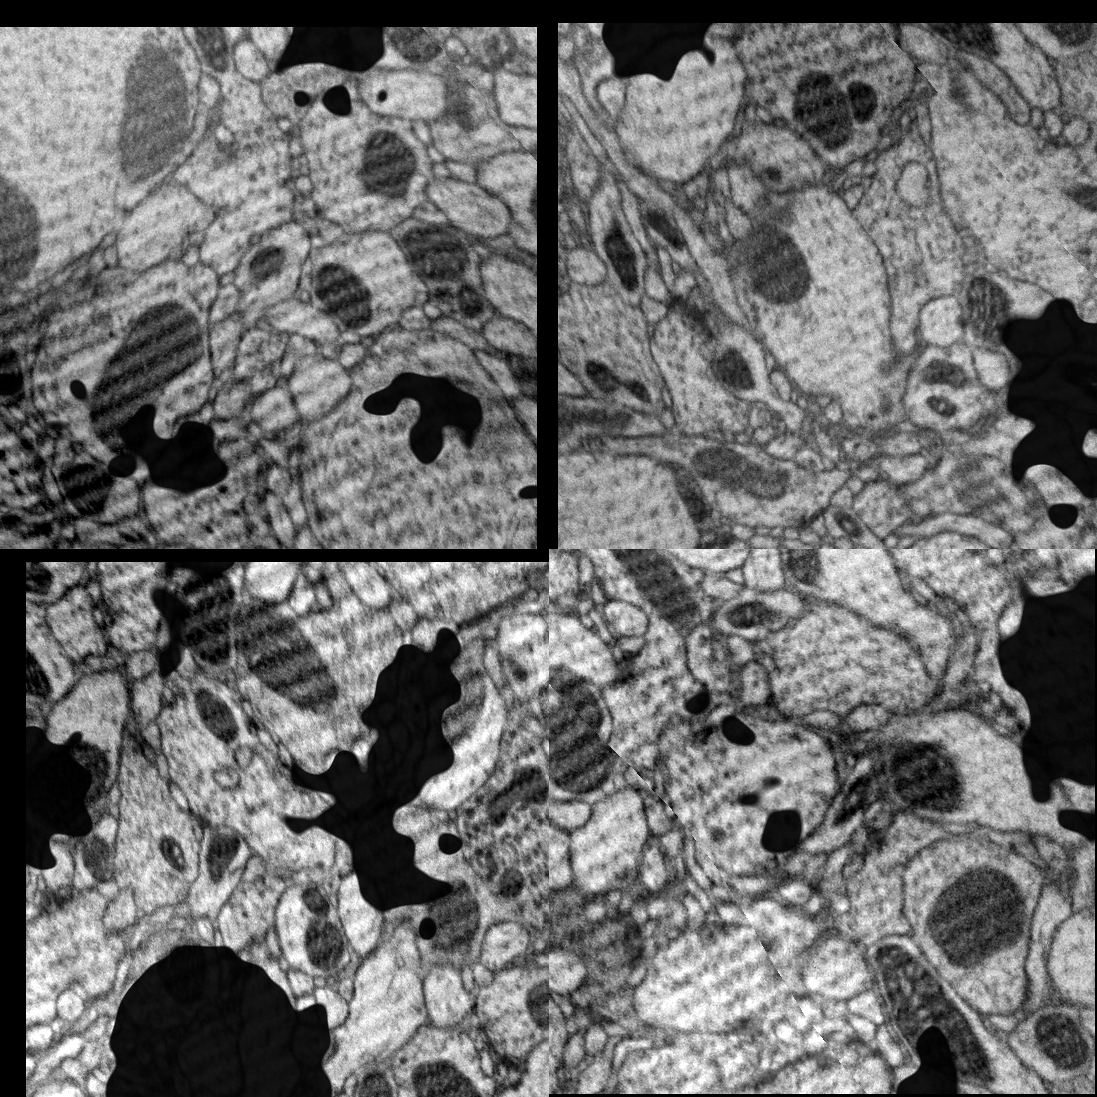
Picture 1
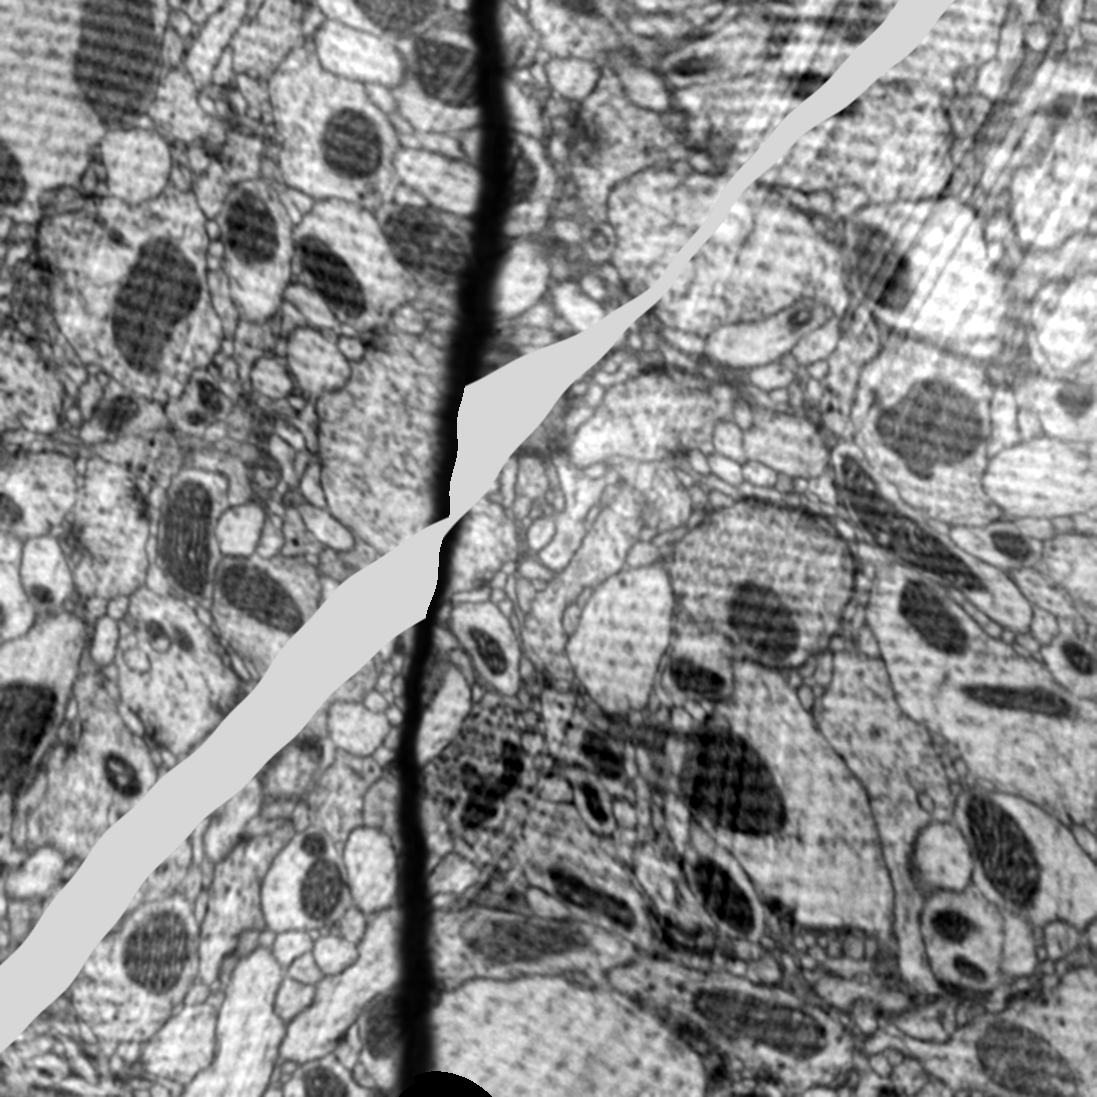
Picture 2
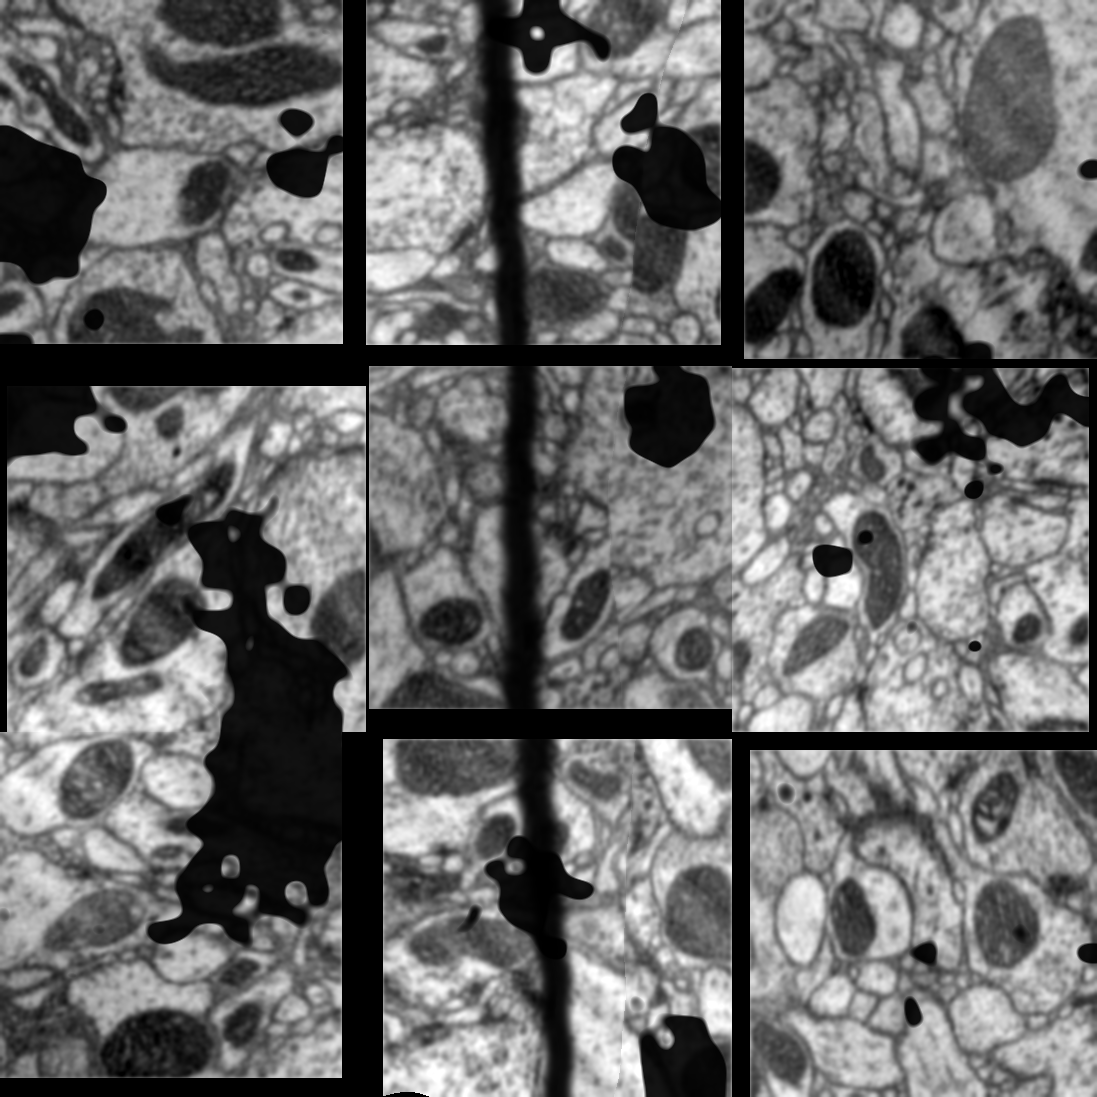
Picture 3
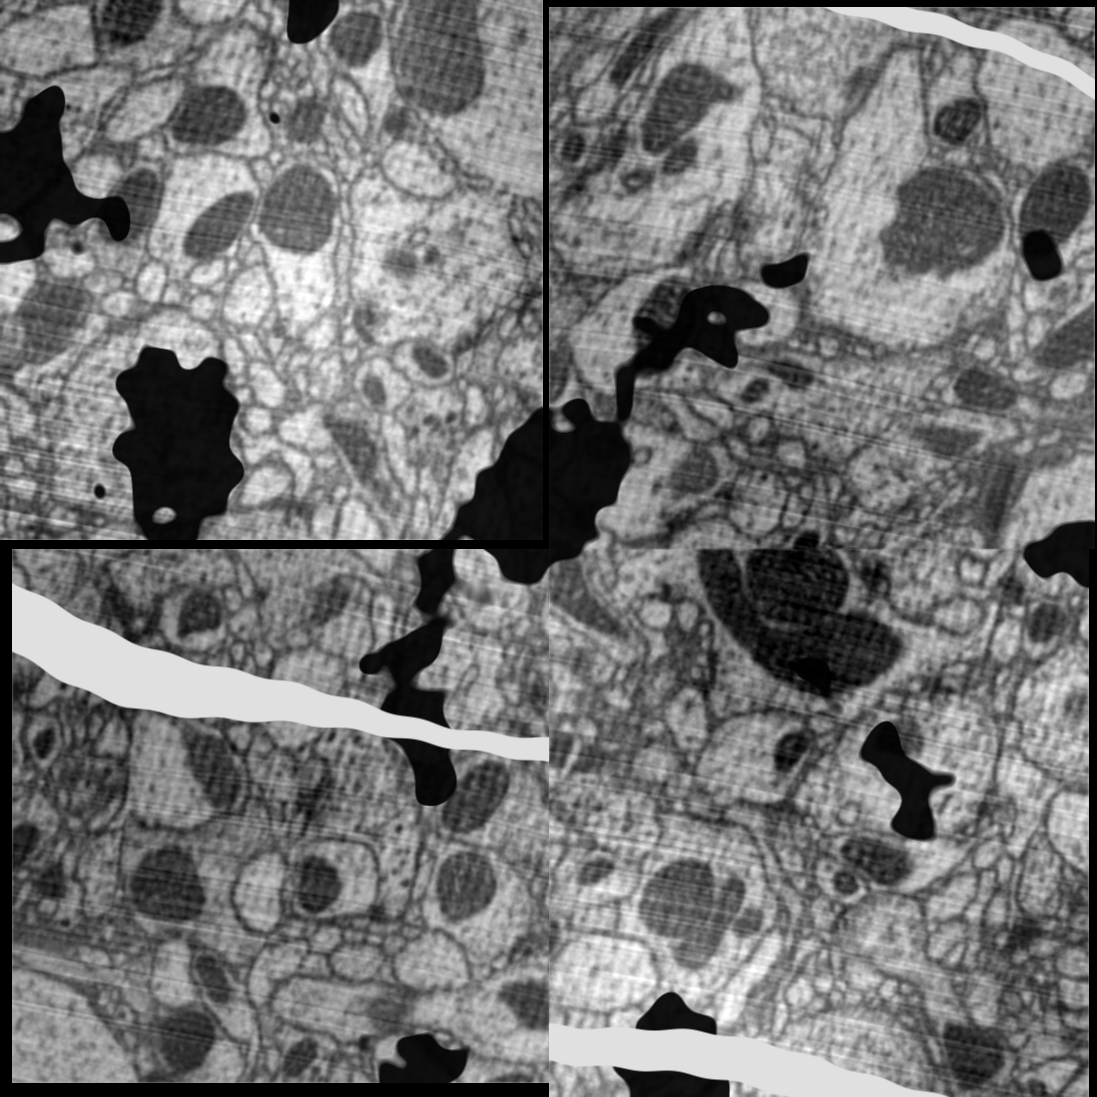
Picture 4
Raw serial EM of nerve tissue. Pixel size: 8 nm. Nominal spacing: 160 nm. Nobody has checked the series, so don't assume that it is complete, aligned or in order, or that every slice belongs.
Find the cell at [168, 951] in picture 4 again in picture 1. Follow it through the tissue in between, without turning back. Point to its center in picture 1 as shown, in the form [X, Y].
[447, 1002]

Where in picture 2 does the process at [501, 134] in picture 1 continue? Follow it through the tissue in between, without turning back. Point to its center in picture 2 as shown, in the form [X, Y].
[453, 94]

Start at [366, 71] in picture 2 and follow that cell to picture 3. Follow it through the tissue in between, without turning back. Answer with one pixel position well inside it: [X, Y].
[709, 48]

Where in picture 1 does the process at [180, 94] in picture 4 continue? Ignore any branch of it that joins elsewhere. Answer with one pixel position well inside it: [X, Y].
[476, 213]

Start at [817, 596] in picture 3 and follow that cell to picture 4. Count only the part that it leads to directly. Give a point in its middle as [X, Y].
[322, 519]

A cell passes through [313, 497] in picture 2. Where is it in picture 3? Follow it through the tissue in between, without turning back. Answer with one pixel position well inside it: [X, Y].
[777, 508]

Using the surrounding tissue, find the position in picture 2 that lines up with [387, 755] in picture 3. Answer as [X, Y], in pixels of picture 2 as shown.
[772, 780]

